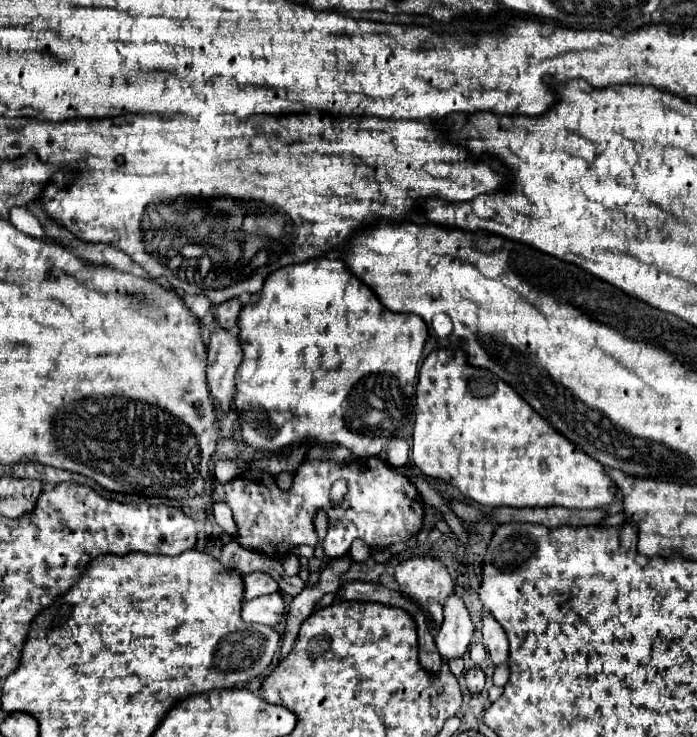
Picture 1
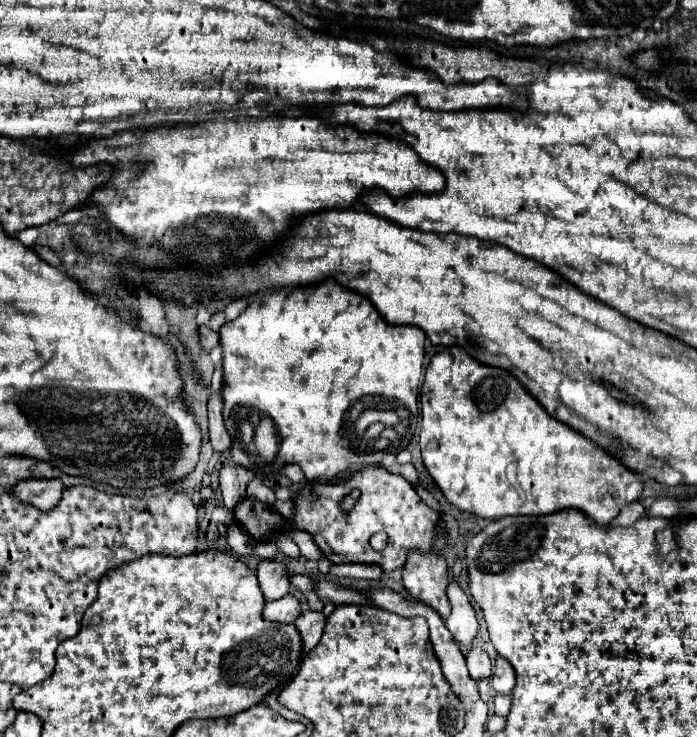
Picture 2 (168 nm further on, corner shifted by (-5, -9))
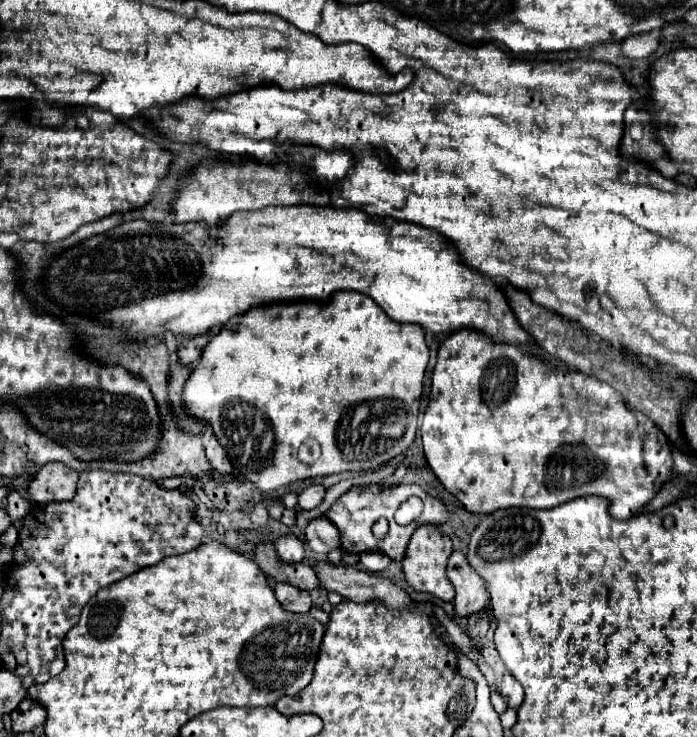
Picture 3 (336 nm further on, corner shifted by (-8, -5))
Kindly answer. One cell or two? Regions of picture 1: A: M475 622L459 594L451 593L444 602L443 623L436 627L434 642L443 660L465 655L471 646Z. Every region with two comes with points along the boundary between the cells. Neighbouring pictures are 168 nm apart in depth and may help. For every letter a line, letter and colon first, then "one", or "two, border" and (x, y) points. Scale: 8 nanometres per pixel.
A: one

